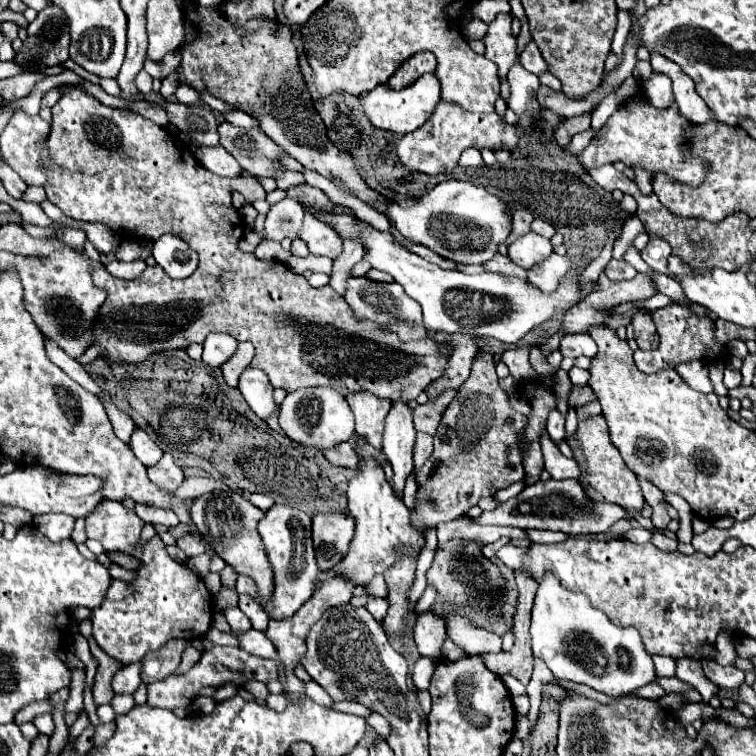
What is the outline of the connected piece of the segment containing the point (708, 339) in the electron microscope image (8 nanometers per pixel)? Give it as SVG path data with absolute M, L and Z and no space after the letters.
M669 305L669 307L657 309L651 313L651 317L653 317L653 323L657 325L657 333L661 337L661 343L657 349L651 351L643 351L639 348L634 351L633 358L640 371L653 373L653 371L661 371L665 367L673 369L685 361L703 359L703 355L707 357L707 361L723 361L727 357L725 347L717 345L713 341L715 323L709 317L697 315L689 307L683 307L683 305Z

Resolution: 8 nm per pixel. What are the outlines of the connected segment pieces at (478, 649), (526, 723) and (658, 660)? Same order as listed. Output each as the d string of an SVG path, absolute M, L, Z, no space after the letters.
M449 615L447 621L447 635L463 647L469 655L479 655L479 653L499 653L501 651L501 637L473 625L467 617L461 615Z
M517 715L517 723L515 723L515 737L517 739L525 739L529 735L531 729L531 721L527 715Z
M653 655L653 665L655 665L655 673L661 677L671 677L675 675L675 661L671 657L661 657L661 655Z

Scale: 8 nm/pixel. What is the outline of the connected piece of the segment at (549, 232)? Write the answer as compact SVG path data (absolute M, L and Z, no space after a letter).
M535 219L535 221L531 223L531 229L533 229L535 233L539 233L539 235L547 237L547 239L551 239L551 237L553 237L553 233L555 233L555 229L553 229L547 221L543 221L543 219Z

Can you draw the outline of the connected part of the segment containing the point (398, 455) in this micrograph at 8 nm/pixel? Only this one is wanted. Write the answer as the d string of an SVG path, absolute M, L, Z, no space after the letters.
M395 401L385 419L383 451L393 467L391 489L397 499L403 499L405 479L413 471L413 445L415 445L413 409L409 407L407 401Z

